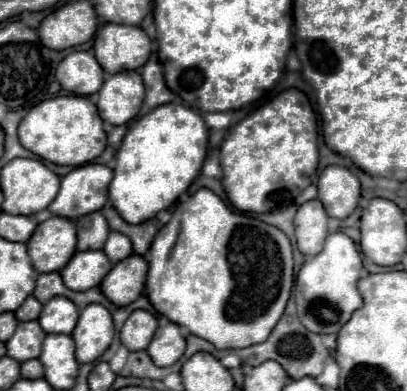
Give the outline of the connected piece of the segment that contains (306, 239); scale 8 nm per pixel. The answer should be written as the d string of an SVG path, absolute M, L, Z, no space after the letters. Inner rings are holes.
M320 200L304 202L298 208L294 226L298 250L304 256L316 256L328 236L328 214L324 214L324 206L320 206Z

